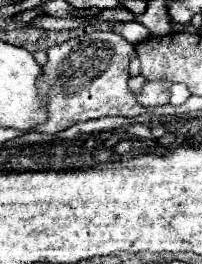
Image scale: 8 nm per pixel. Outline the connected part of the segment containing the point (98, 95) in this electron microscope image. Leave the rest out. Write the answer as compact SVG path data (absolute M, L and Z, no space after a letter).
M94 31L94 33L90 33L90 35L84 35L84 37L76 37L76 39L70 39L70 41L66 41L66 43L62 43L62 45L56 45L56 47L50 47L48 49L48 63L44 65L44 81L40 81L40 89L48 89L48 97L50 97L50 105L48 105L48 121L46 121L46 125L40 125L40 129L34 129L34 131L40 131L40 133L58 133L58 131L64 131L64 129L68 129L70 125L74 125L74 123L82 123L82 121L90 121L90 119L98 119L98 117L104 117L104 115L122 115L122 117L136 117L136 115L140 115L140 113L160 113L160 115L164 115L166 111L168 113L172 113L172 105L162 105L162 107L142 107L138 101L136 101L136 97L132 95L132 91L128 89L128 65L130 65L130 59L132 59L132 55L136 53L136 47L130 43L130 41L126 41L122 35L116 35L114 31Z

